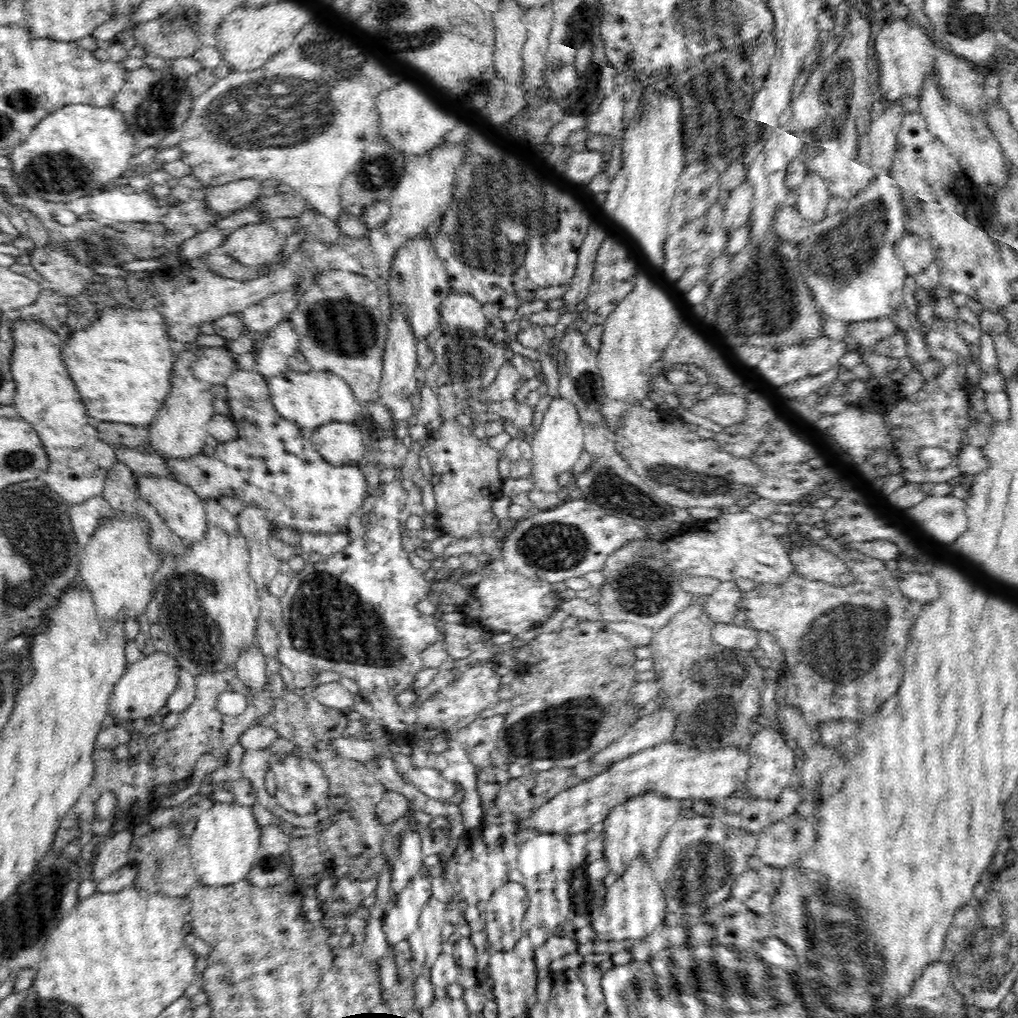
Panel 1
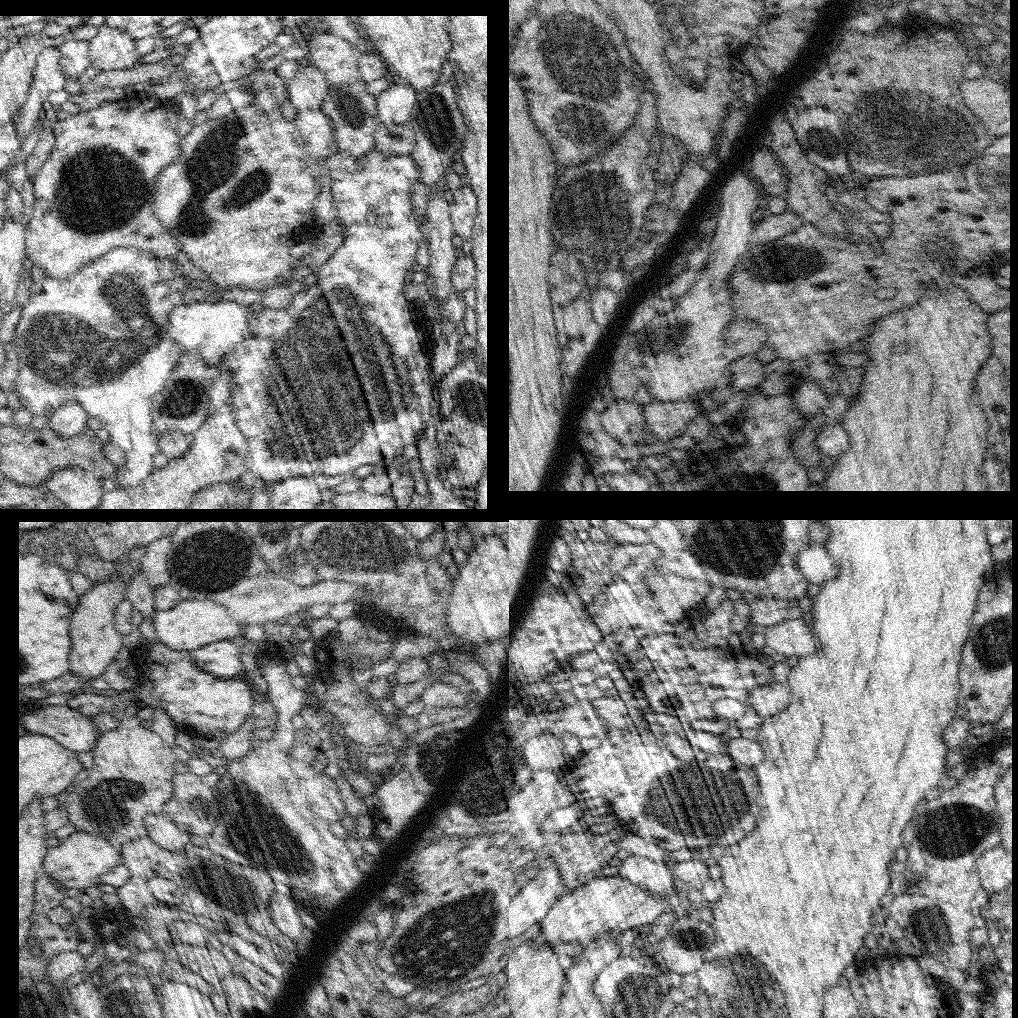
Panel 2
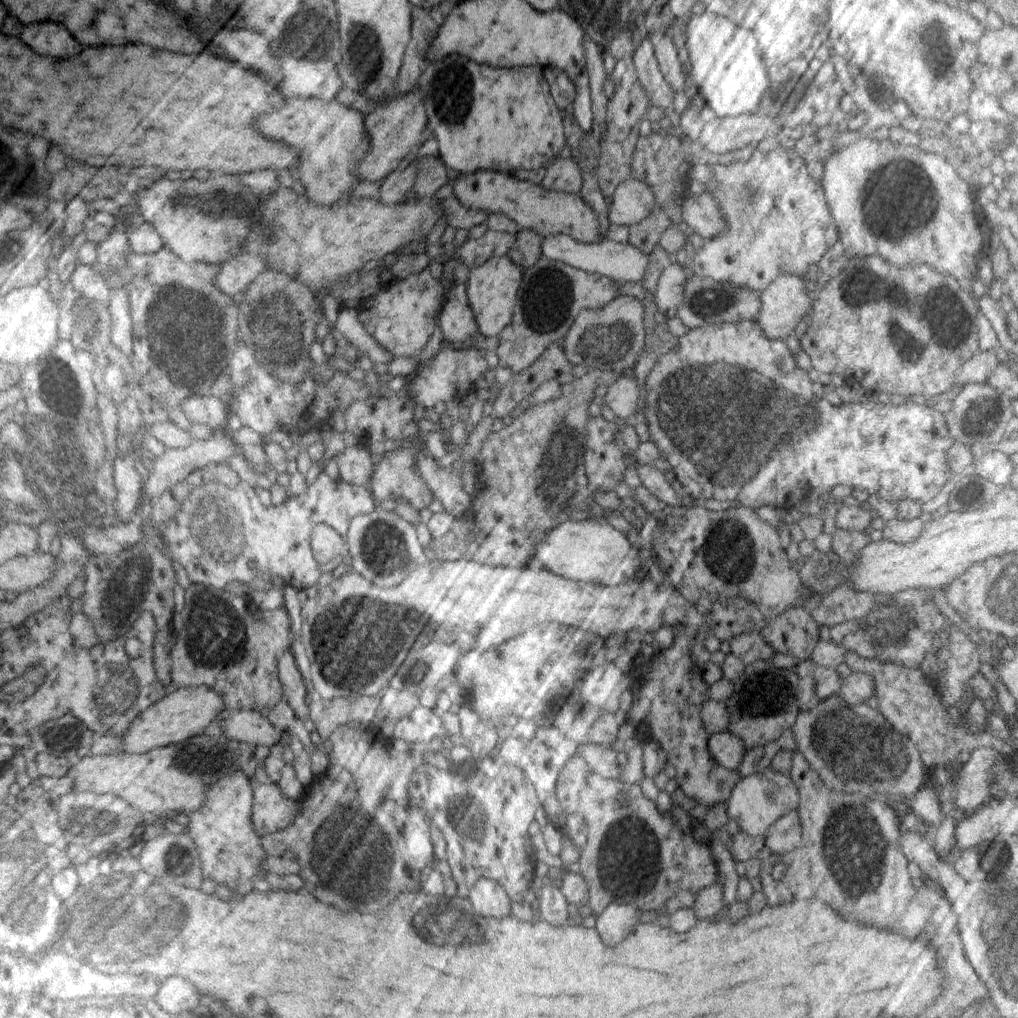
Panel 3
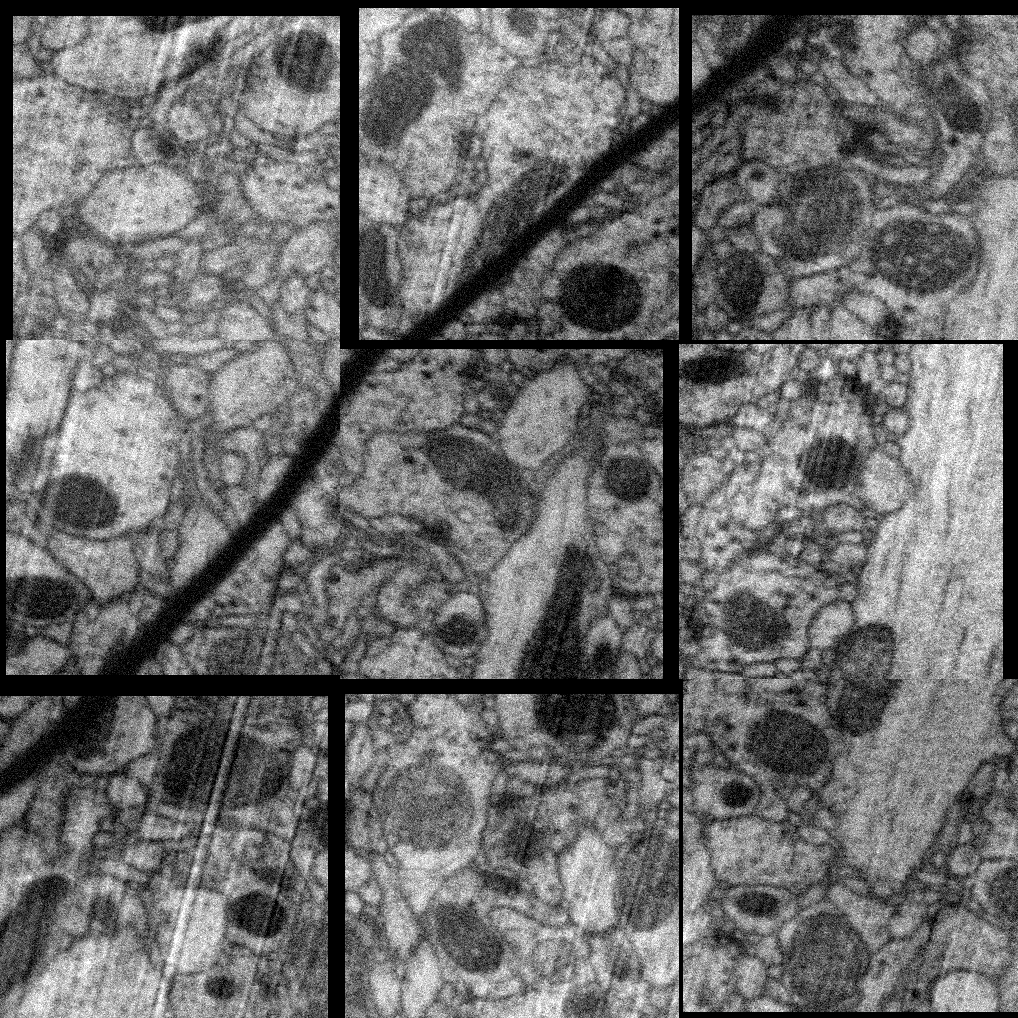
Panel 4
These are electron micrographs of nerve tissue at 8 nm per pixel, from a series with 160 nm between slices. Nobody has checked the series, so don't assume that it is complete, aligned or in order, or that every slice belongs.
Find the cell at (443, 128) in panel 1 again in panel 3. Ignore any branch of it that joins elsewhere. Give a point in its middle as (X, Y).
(783, 304)

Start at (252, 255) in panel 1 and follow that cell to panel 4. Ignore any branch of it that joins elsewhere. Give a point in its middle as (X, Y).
(243, 329)

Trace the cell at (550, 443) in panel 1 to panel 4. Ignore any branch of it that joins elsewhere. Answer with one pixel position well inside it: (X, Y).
(545, 415)

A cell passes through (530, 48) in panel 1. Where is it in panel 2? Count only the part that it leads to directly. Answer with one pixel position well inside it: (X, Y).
(351, 109)

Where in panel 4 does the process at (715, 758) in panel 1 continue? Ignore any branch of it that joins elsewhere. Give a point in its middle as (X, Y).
(745, 851)

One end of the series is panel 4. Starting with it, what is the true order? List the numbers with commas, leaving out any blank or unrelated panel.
4, 3, 2, 1

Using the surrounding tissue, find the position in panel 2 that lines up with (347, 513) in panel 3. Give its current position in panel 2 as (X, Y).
(403, 798)

